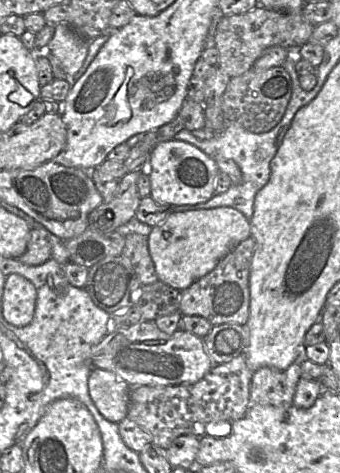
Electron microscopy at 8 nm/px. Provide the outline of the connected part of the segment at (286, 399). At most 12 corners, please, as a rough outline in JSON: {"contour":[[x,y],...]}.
{"contour":[[303,352],[287,369],[252,373],[251,404],[288,407],[301,378]]}

